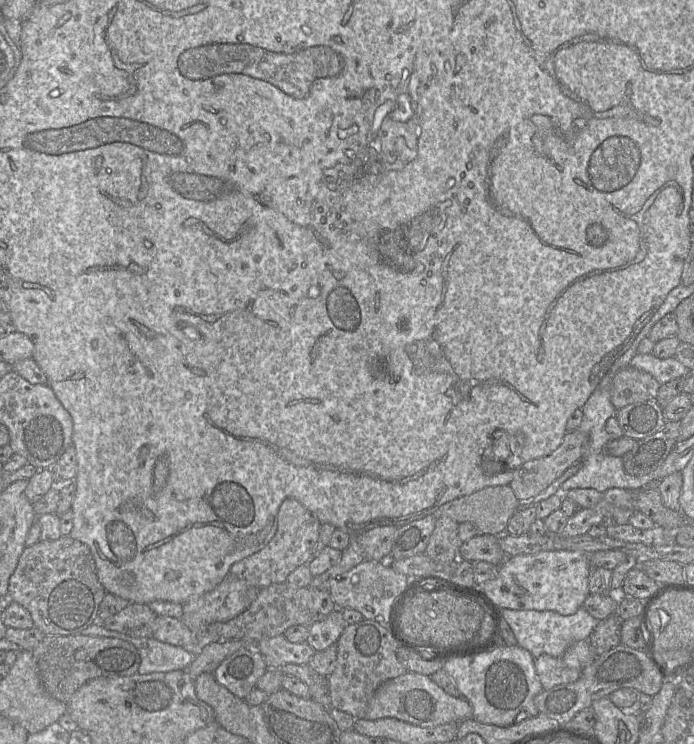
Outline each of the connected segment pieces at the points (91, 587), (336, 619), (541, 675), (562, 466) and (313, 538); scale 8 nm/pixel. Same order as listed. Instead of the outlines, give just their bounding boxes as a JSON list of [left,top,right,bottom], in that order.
[[7,537,106,635],[306,608,346,651],[534,654,582,690],[510,430,589,501],[229,499,320,588]]

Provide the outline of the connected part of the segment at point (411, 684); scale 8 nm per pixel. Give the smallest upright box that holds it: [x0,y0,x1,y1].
[365,672,473,727]

